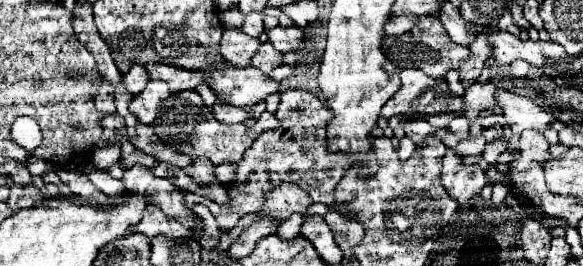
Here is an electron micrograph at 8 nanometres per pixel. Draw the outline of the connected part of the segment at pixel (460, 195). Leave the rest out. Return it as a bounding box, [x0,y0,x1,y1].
[442,149,488,205]

